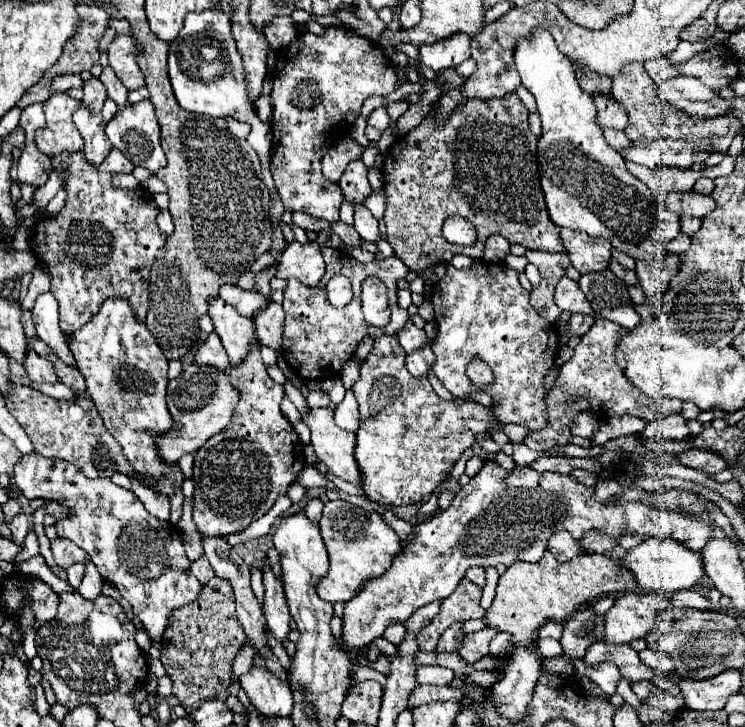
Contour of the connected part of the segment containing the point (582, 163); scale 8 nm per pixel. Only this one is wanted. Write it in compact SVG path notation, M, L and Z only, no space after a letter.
M533 30L531 38L523 38L515 48L515 66L523 86L537 98L541 114L543 134L537 160L549 218L561 228L607 238L615 250L635 260L653 262L665 256L665 242L681 232L679 214L661 206L651 220L651 206L657 204L657 198L627 172L621 154L605 142L603 130L595 122L593 98L581 90L569 58L557 50L553 36L547 30Z

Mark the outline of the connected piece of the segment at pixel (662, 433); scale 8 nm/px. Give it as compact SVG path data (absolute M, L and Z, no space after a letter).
M671 414L663 420L651 422L641 432L647 440L659 440L659 442L681 442L689 438L689 430L685 426L685 418L681 414Z

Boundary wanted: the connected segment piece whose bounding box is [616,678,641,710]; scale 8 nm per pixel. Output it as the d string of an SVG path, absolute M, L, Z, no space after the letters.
M621 678L619 684L617 686L616 692L627 702L627 704L631 704L635 710L639 710L639 706L641 706L641 700L635 696L635 692L631 690L631 686L629 686L629 681Z

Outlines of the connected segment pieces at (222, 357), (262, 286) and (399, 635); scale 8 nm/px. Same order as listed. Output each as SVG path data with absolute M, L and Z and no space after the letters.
M215 332L209 334L209 338L205 340L205 344L199 348L199 352L195 354L195 362L199 364L211 364L217 366L219 370L229 370L229 358L223 350L223 344L219 342L219 336Z
M275 264L257 276L257 292L261 292L261 294L263 294L263 296L267 296L267 298L271 296L269 280L271 280L273 276L275 276Z
M395 622L393 626L389 626L389 628L383 632L383 638L399 646L399 644L403 642L403 638L405 638L405 630L407 630L407 626L405 626L405 624L401 624L401 622Z

